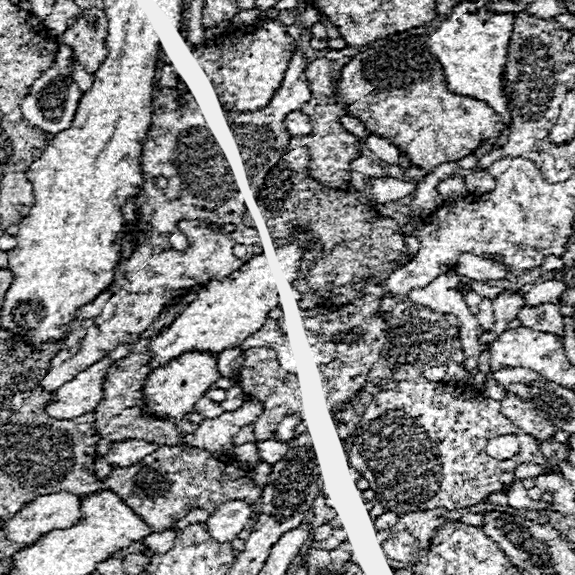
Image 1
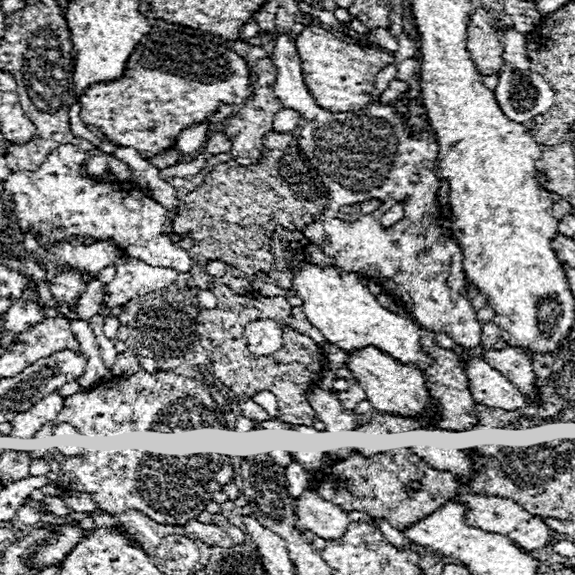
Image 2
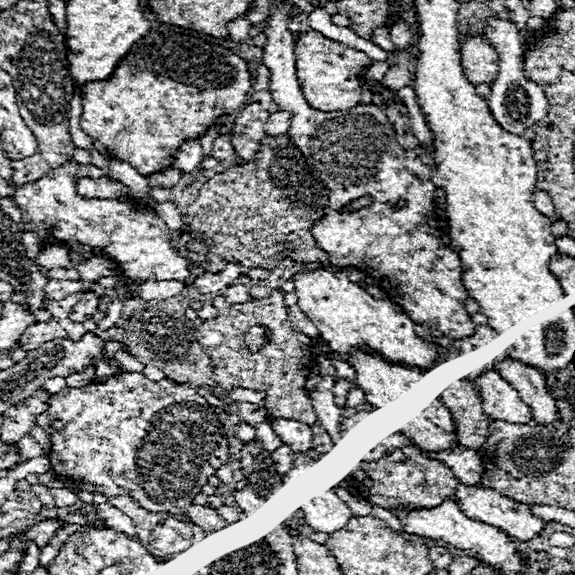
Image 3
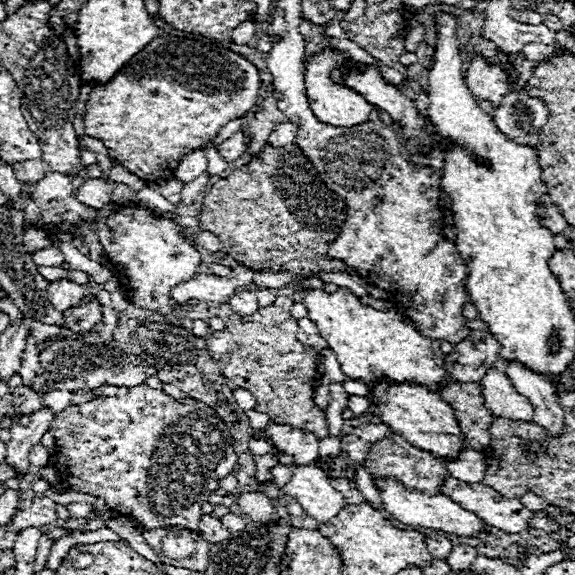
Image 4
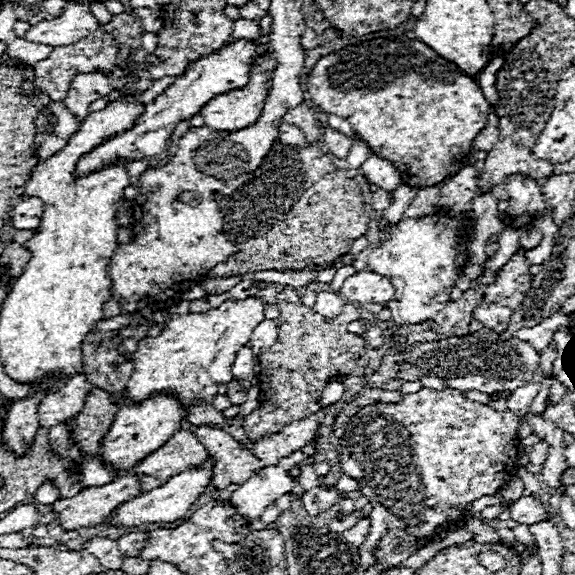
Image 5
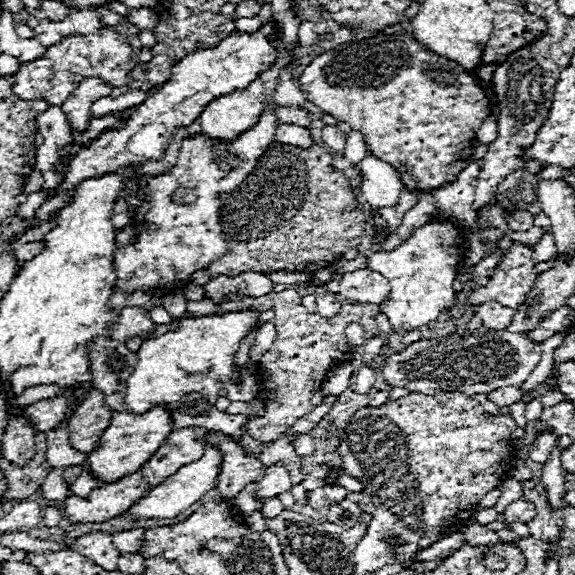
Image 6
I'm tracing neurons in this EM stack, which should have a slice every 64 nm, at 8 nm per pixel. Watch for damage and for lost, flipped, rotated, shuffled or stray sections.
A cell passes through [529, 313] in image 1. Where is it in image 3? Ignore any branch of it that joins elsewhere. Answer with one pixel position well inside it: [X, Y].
[16, 318]

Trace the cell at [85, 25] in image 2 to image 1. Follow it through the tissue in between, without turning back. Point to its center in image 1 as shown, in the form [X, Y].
[472, 48]

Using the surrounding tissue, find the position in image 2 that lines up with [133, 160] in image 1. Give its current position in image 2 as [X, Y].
[440, 147]

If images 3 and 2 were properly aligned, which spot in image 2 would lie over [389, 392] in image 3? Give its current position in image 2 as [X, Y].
[396, 401]

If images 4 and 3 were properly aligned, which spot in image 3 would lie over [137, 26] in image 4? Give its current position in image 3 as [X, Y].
[132, 18]

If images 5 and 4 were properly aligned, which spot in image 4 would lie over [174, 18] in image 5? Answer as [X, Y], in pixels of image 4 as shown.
[400, 18]

